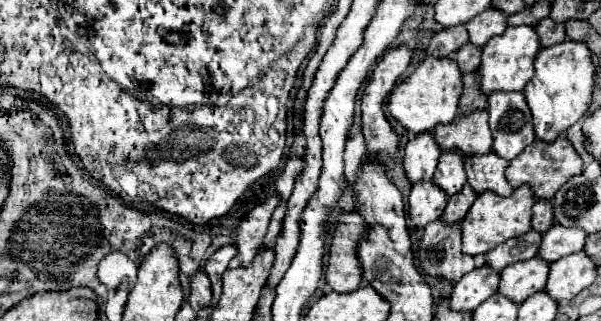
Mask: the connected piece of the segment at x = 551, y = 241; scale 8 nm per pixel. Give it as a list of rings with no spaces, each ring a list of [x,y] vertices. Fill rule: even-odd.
[[[555,222],[543,236],[539,256],[545,258],[547,262],[555,262],[567,254],[579,252],[585,246],[585,230],[581,228],[567,228]]]

